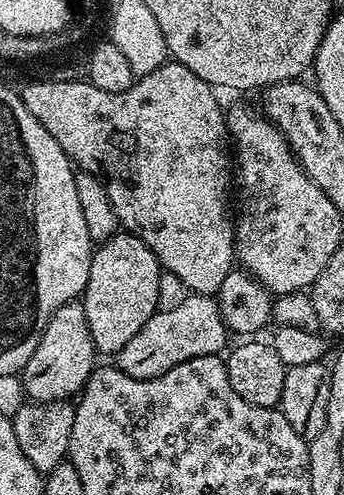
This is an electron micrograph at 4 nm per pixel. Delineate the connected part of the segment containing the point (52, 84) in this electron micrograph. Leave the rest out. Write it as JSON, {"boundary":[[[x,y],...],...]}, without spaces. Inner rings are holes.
{"boundary":[[[174,58],[168,59],[166,63],[157,66],[152,73],[138,77],[135,83],[129,86],[129,90],[121,90],[120,92],[110,92],[109,90],[97,90],[97,86],[93,86],[86,79],[80,80],[35,80],[32,84],[27,84],[21,88],[21,95],[25,102],[25,110],[29,110],[29,114],[33,114],[33,118],[37,118],[37,122],[41,122],[41,126],[45,126],[45,130],[49,130],[49,134],[53,134],[53,142],[57,142],[57,146],[61,146],[61,150],[65,150],[65,154],[75,154],[79,158],[85,158],[85,154],[89,152],[89,128],[95,128],[95,138],[99,138],[101,142],[105,140],[109,144],[109,140],[119,134],[121,144],[125,142],[125,148],[121,150],[121,156],[125,152],[131,152],[133,158],[127,162],[119,164],[119,172],[121,172],[121,180],[123,186],[119,188],[119,194],[123,196],[123,217],[119,219],[120,225],[124,222],[130,224],[141,224],[135,226],[139,228],[141,234],[137,234],[137,238],[141,238],[141,242],[145,242],[145,246],[149,246],[149,250],[153,250],[153,254],[159,259],[160,269],[164,272],[172,272],[185,284],[188,293],[198,294],[201,296],[211,296],[218,293],[221,282],[225,282],[225,274],[233,271],[233,265],[237,260],[235,250],[235,224],[233,216],[227,213],[227,183],[233,180],[233,160],[229,155],[229,133],[227,130],[227,117],[225,108],[219,105],[216,89],[212,85],[207,84],[201,78],[197,78],[197,74],[193,74],[193,70],[189,70],[189,66],[178,64]]]}

